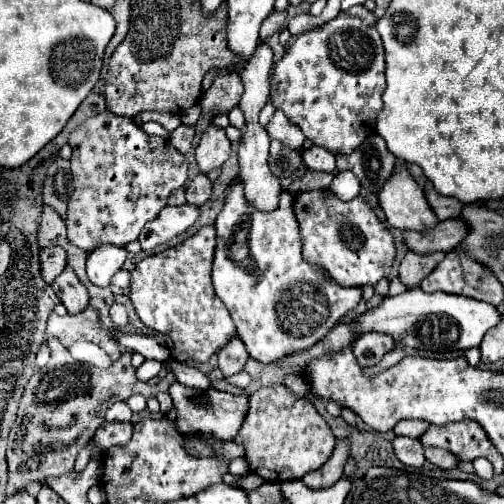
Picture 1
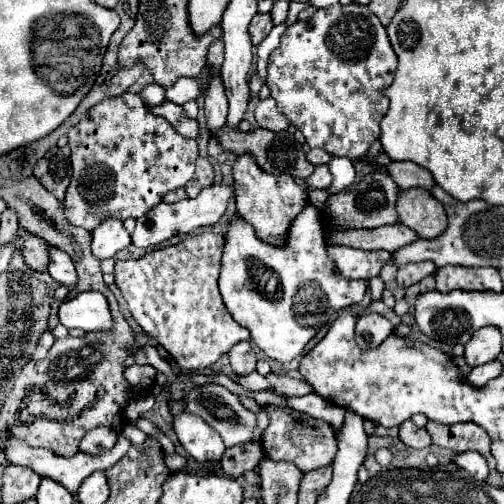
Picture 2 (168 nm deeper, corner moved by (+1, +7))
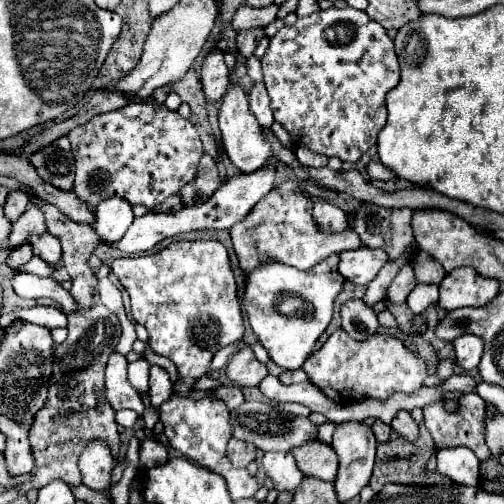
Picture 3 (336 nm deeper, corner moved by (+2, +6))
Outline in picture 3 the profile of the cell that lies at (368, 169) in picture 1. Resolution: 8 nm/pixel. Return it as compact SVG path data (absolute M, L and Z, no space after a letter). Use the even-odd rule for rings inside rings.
M362 201L346 215L350 217L350 229L360 235L366 247L380 247L390 259L396 259L406 247L414 245L410 227L412 213L412 209L384 209Z

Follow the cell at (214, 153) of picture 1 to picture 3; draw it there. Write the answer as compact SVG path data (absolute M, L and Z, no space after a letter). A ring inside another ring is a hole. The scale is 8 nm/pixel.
M210 51L204 61L202 61L202 71L200 71L200 79L202 79L202 91L204 97L210 103L218 103L228 87L228 67L224 63L222 53L218 51Z

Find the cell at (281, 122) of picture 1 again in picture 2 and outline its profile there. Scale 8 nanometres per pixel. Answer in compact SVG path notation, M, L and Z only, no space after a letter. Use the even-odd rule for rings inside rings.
M273 98L259 100L259 104L255 108L255 120L257 120L257 124L261 128L273 130L273 132L283 132L289 126L289 122L285 120L285 116L281 116L281 112L277 110Z

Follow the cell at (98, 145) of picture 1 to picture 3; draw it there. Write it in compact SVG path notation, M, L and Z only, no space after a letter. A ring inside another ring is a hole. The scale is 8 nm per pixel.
M132 103L118 111L96 115L88 123L74 127L68 133L68 139L76 159L72 191L80 201L88 201L92 209L96 209L104 197L124 197L124 201L128 201L132 207L144 205L152 211L156 205L160 205L160 201L176 195L188 181L192 181L198 161L204 155L196 125L190 119L182 119L176 111L170 111L164 105L152 107L146 103Z

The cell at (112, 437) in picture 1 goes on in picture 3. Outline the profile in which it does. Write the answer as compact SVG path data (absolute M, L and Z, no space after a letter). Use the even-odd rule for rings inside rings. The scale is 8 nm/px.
M90 441L80 455L82 483L92 491L104 491L110 483L114 457L104 441Z

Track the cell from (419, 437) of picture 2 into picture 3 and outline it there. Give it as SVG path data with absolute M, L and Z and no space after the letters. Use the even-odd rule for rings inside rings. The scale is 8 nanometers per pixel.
M398 411L396 417L392 419L390 427L392 427L402 439L406 439L406 441L410 441L410 443L414 443L414 441L418 439L418 435L420 435L418 423L414 423L414 419L410 417L408 411Z

